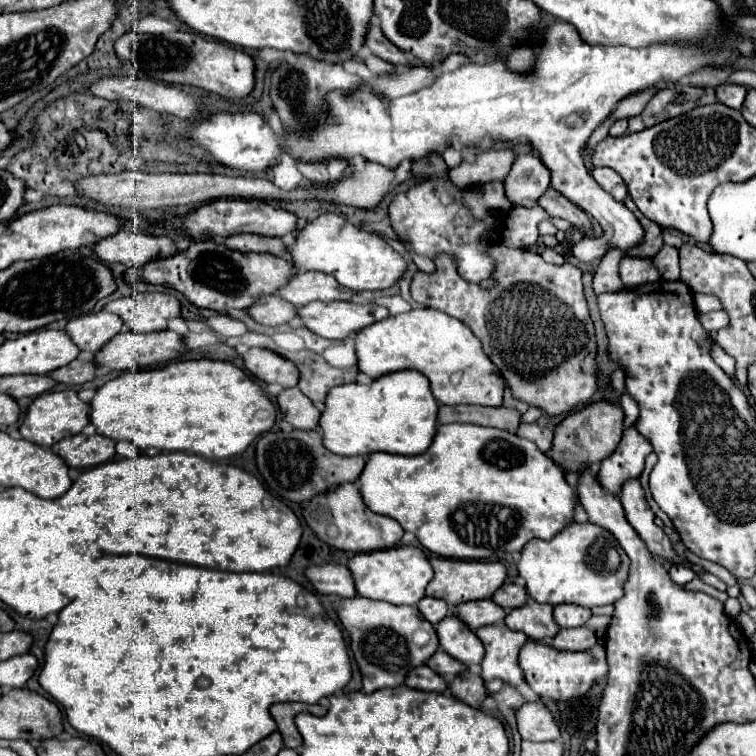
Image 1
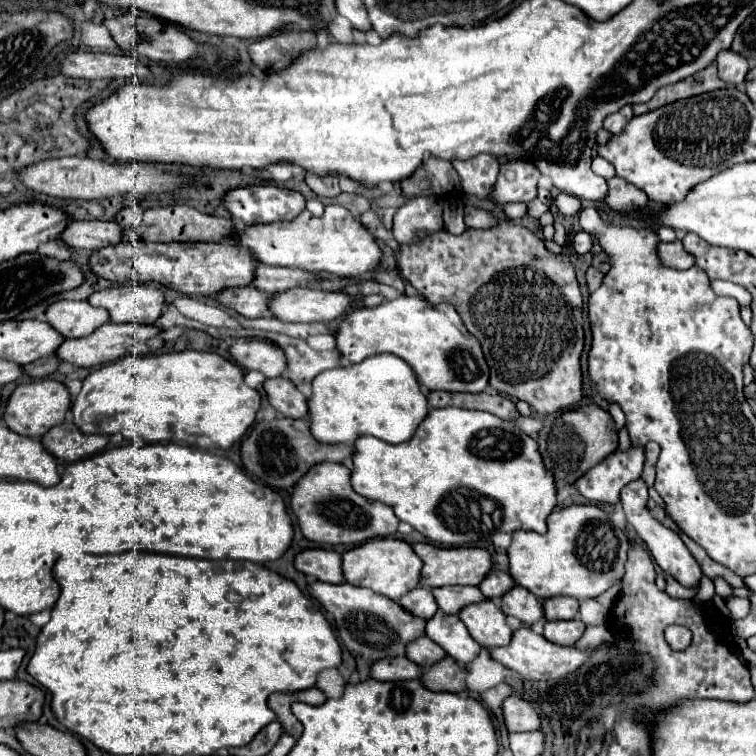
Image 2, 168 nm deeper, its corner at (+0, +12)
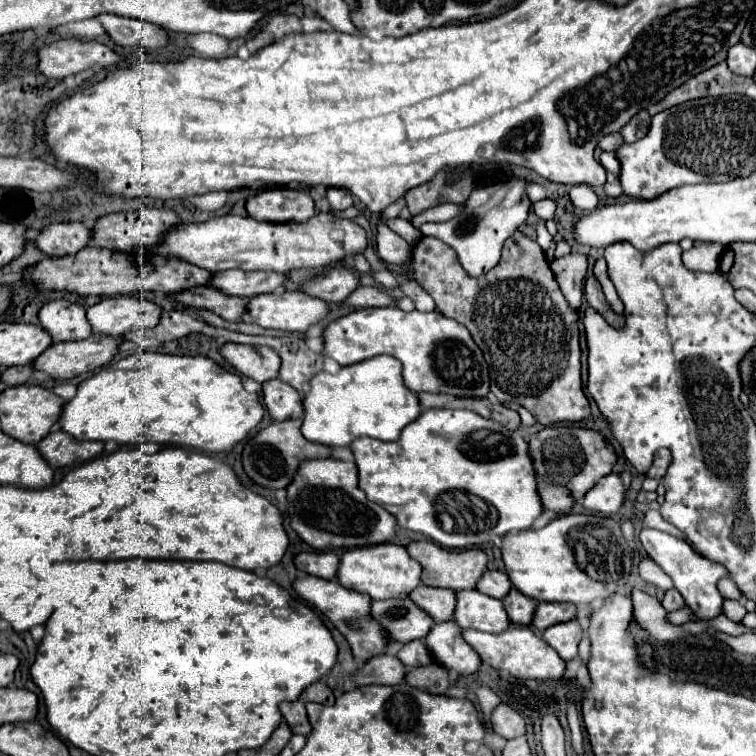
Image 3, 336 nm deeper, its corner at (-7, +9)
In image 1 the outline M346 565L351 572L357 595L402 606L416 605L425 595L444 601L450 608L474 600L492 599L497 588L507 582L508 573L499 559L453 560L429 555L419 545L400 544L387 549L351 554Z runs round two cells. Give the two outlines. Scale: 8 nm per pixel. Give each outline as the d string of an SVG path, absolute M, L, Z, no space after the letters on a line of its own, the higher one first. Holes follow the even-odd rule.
M398 544L387 549L351 554L346 565L351 572L357 595L362 598L402 606L416 605L425 597L427 586L434 576L428 557L429 554L419 545Z
M431 554L428 561L431 568L433 568L434 576L427 586L426 595L444 601L450 608L474 600L492 599L497 588L507 582L506 574L508 571L499 559L492 561L464 561L437 557Z

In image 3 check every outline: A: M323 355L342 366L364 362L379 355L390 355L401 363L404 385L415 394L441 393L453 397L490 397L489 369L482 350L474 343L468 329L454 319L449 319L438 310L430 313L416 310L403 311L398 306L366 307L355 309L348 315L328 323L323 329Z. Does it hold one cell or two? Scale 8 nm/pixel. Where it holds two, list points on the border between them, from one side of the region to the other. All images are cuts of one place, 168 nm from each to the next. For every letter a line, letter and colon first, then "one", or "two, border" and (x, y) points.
A: one

